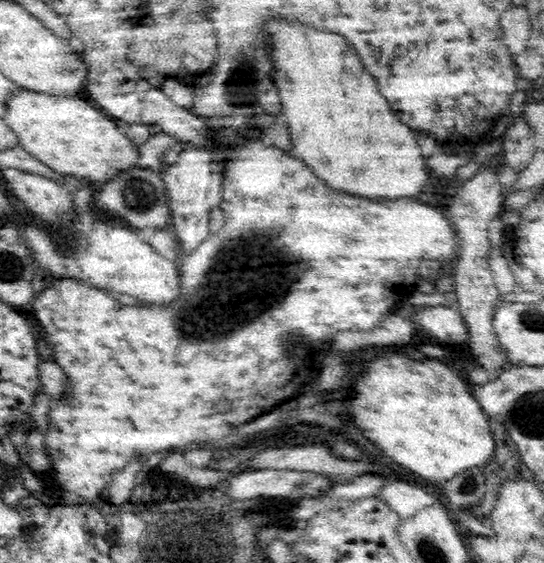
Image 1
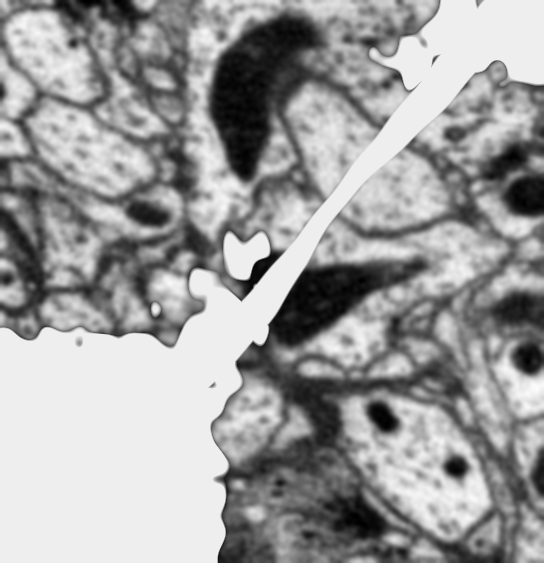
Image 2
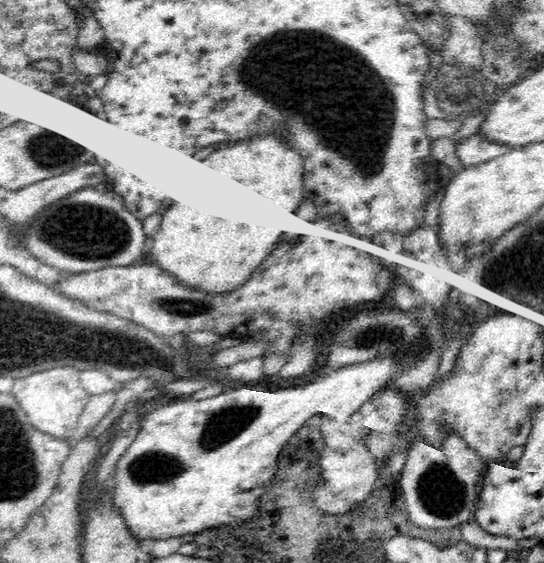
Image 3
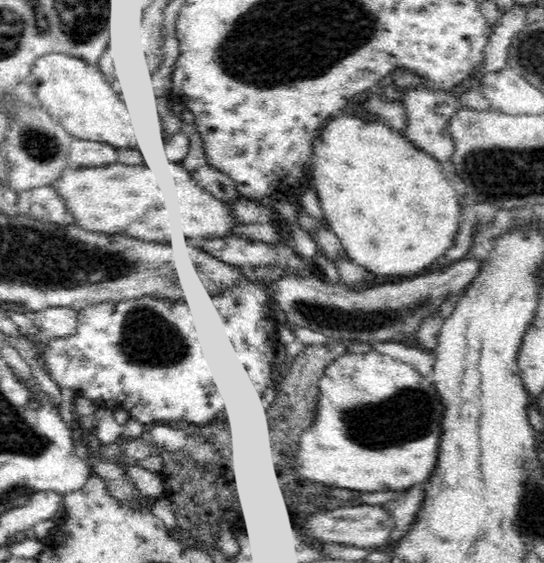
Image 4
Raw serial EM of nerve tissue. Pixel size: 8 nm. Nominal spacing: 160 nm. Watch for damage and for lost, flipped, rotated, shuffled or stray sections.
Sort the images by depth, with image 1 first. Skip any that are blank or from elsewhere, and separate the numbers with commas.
1, 2, 3, 4

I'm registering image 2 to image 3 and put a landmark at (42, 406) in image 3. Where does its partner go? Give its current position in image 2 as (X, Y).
(539, 387)

